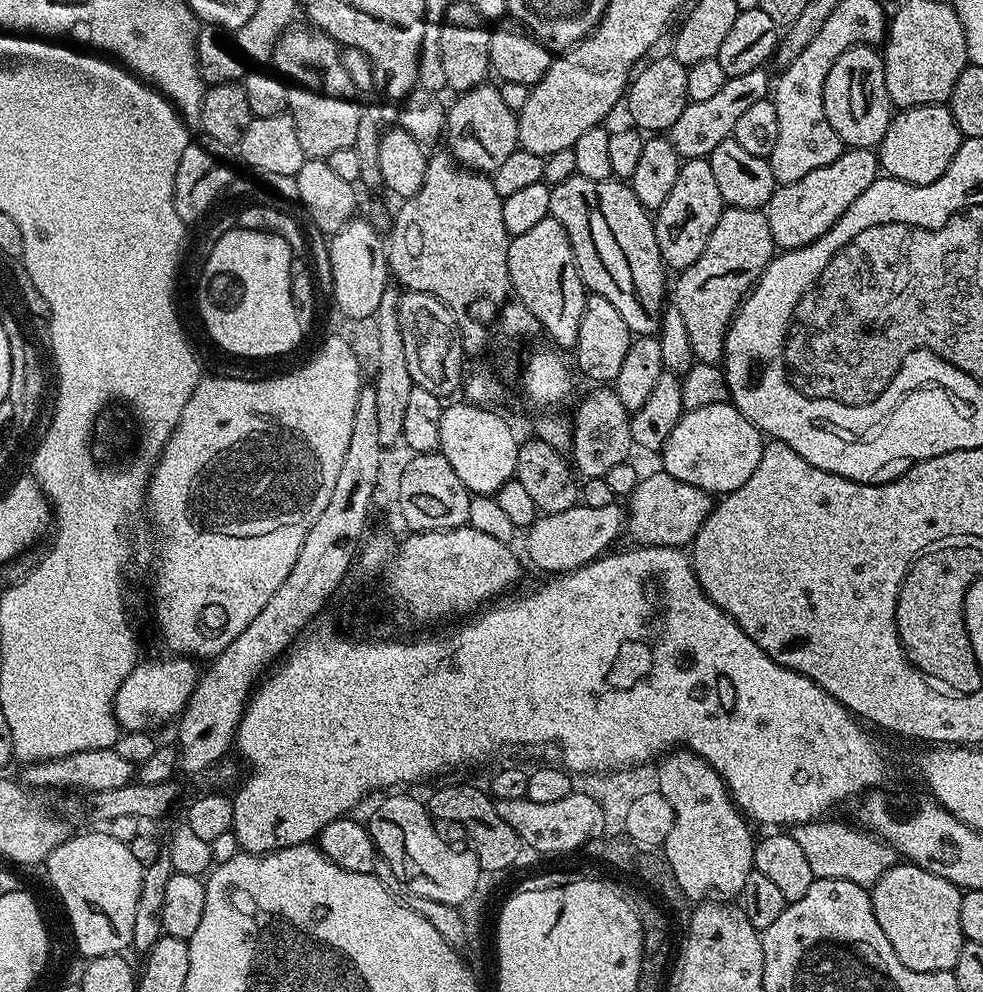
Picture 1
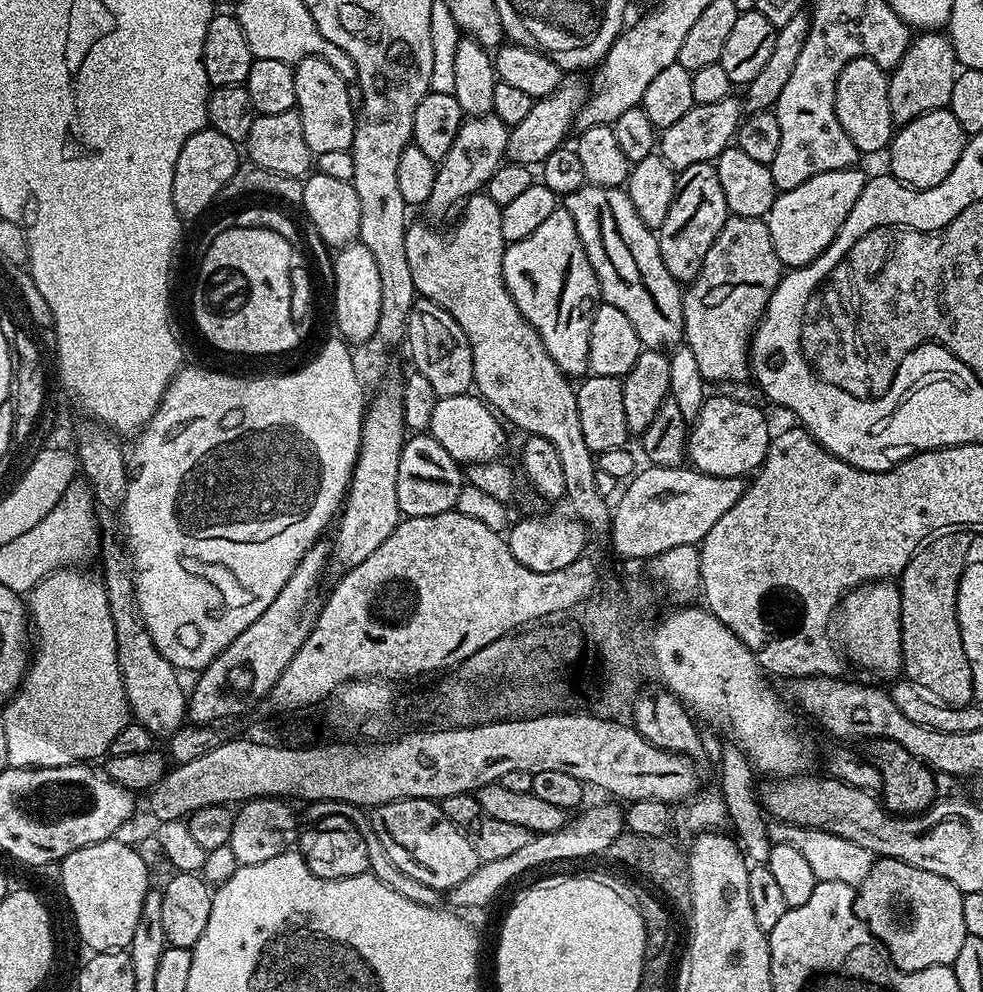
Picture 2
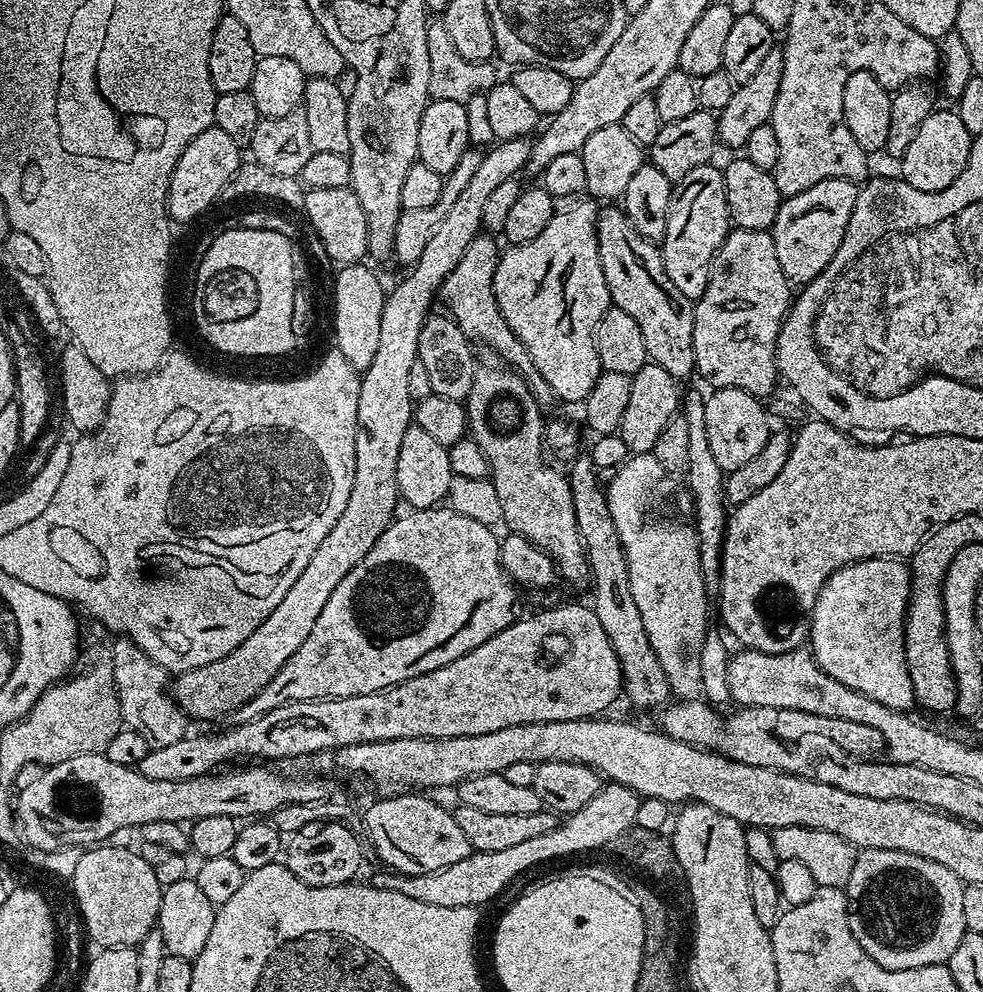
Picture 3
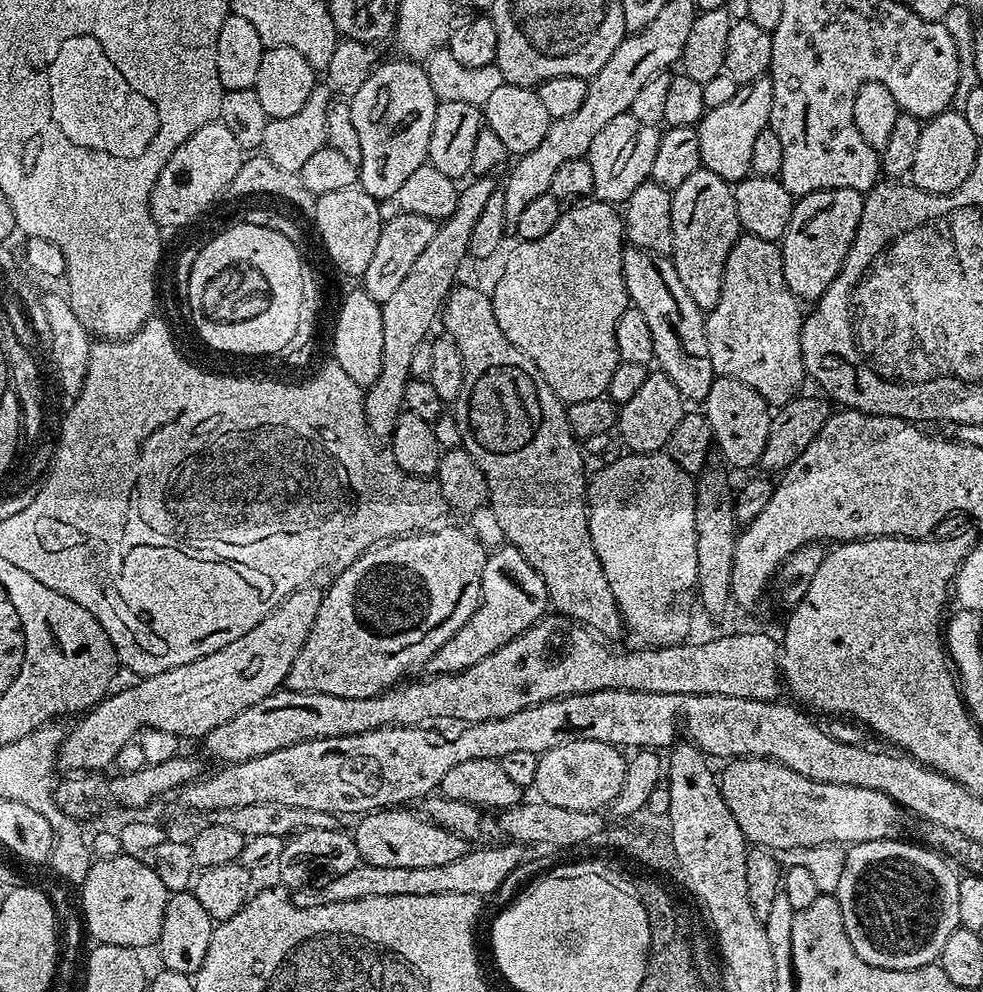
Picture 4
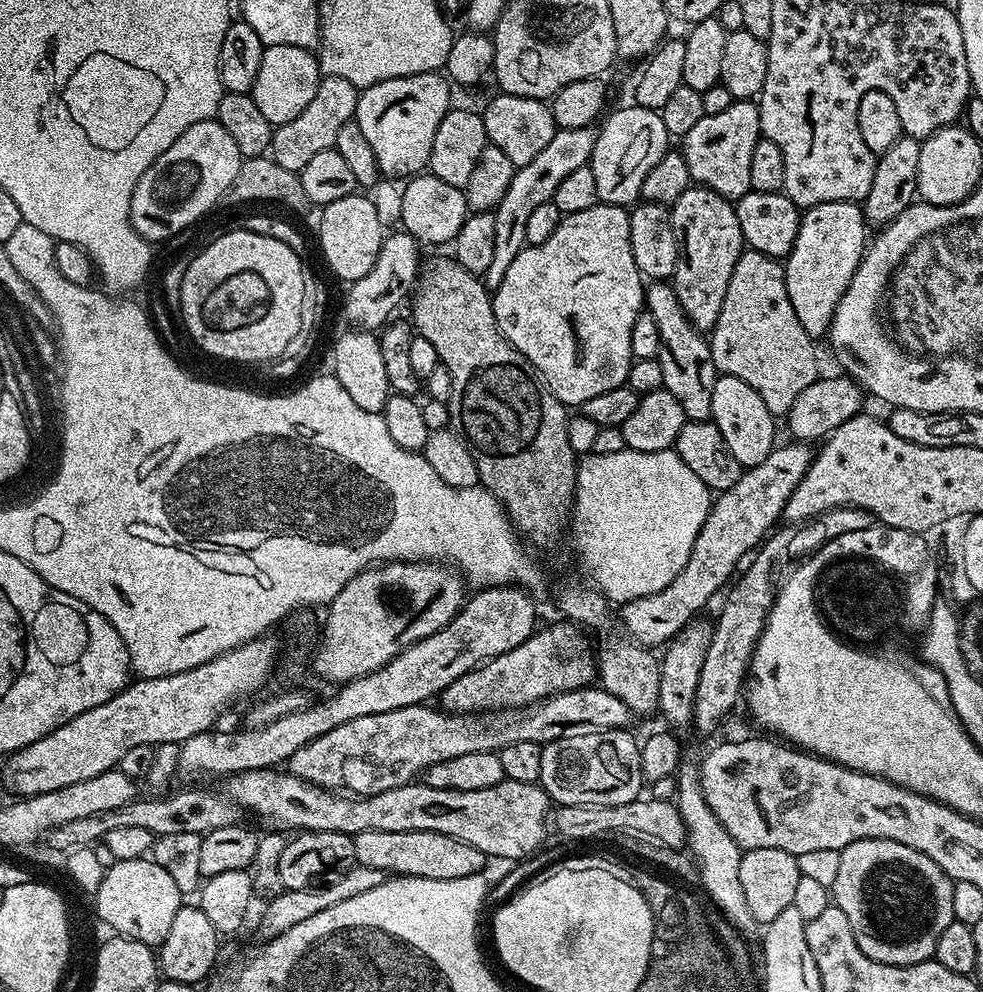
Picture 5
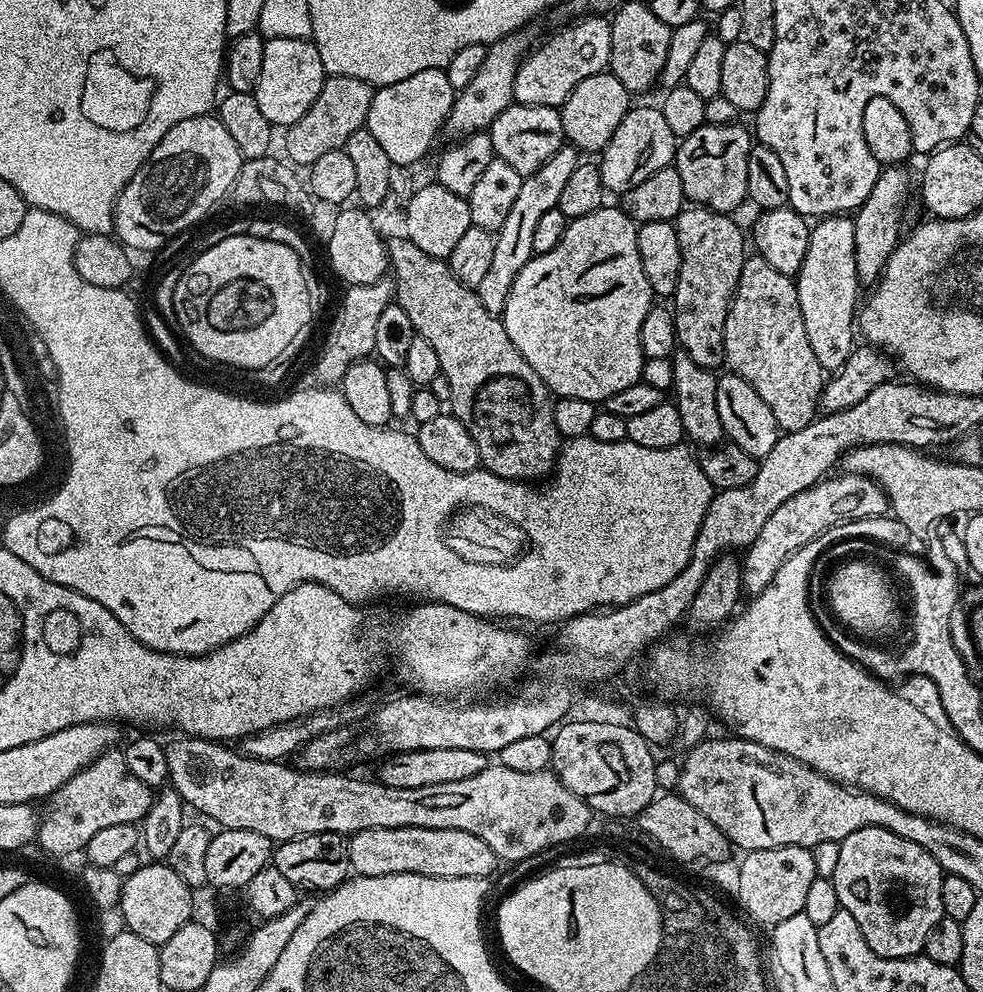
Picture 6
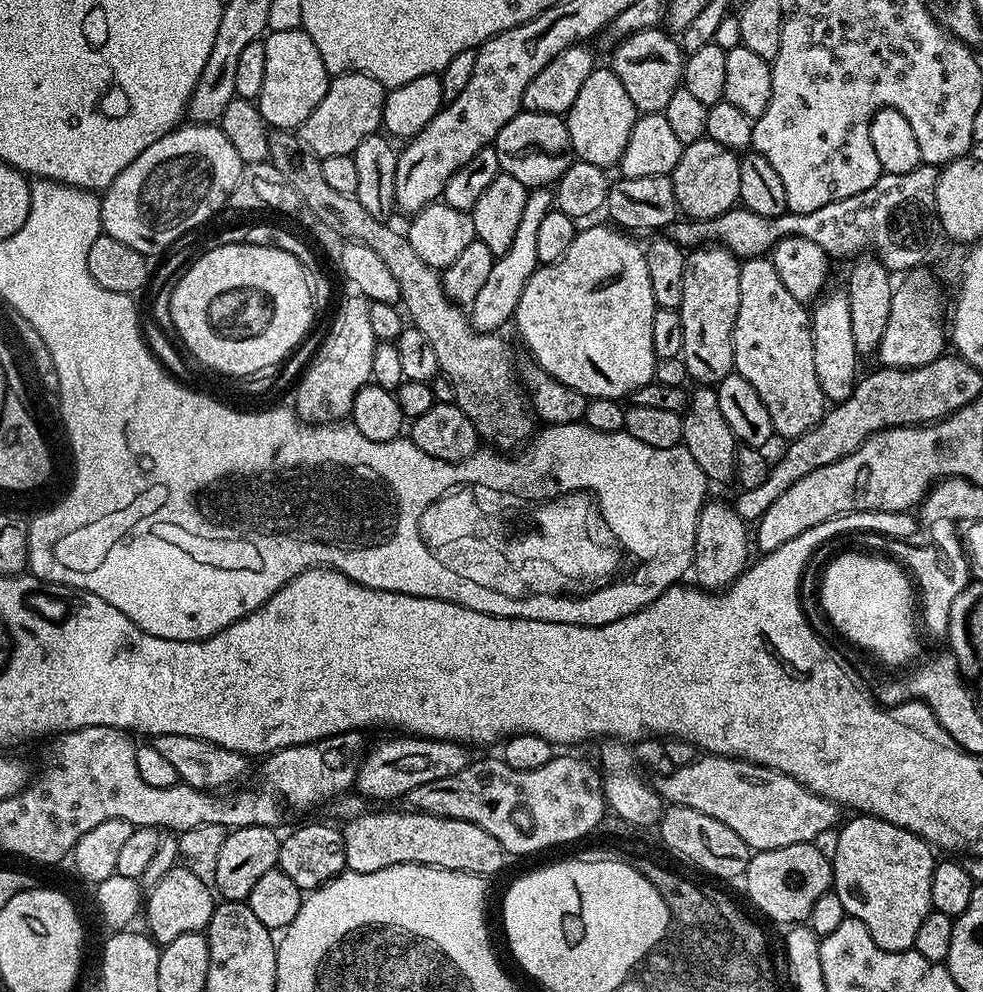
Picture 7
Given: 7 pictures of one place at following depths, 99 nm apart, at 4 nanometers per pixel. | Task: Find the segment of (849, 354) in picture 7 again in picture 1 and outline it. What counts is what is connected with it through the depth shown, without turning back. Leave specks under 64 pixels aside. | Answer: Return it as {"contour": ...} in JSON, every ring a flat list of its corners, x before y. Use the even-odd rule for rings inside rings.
{"contour":[[848,148,830,166,810,170,806,178,777,187,766,205,770,234,777,249,801,248,826,234,854,206,854,202,878,179,878,156,871,148]]}

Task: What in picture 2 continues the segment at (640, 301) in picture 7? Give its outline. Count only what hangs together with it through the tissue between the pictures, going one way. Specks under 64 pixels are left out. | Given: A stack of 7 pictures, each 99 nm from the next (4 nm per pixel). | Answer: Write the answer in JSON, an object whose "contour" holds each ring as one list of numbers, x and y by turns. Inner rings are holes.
{"contour":[[558,206,534,234,505,247,502,274,518,310,538,330,546,354,565,376,583,377,588,372,590,322,601,303,600,287,567,208]]}

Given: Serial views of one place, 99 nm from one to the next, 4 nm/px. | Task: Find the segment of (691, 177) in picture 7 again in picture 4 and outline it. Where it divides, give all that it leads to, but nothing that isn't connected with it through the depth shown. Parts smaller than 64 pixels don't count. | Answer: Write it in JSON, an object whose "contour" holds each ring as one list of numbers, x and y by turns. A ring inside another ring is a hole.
{"contour":[[765,74,754,82,739,85,734,98,729,98,722,106,707,109,696,128,700,162,706,170,714,170,718,178,729,182,739,182,752,171,750,153,754,142,762,130,770,124,772,105,772,77]]}

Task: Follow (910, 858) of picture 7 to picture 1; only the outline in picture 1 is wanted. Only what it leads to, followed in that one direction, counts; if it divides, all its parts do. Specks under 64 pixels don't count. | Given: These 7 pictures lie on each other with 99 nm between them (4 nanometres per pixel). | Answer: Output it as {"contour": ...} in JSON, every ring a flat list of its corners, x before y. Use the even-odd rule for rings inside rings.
{"contour":[[898,862,871,885,872,913,890,938,894,954,910,970,952,972,958,962,965,939,958,923,958,906,962,895,946,878,911,862]]}

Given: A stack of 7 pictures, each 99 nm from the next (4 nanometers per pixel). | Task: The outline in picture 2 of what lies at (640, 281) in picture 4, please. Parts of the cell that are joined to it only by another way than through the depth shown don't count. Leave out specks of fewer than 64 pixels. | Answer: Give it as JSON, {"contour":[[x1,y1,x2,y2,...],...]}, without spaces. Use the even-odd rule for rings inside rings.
{"contour":[[585,183,584,187,563,197,562,204,574,218,574,226,578,230,578,238,582,238,586,258,590,258,590,266,594,266,601,301,610,306,618,306,618,310,622,310,622,314,634,322,634,331,638,333,645,349,663,352,677,347,684,339,682,288,670,270,666,270,666,262,662,262,657,233,648,228,642,218,638,218,638,210,634,210,634,202,630,202,627,191,623,187,603,188,597,184]]}

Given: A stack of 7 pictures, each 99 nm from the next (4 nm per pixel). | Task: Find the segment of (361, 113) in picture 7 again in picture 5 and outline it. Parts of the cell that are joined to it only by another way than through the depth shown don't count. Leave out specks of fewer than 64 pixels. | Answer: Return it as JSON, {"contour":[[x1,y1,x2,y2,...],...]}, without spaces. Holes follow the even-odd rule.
{"contour":[[324,76,318,86,318,94,314,94,306,110,302,110,302,114,298,114,298,118,290,122,275,125,270,149,272,160,283,169,299,174,302,166,306,166,306,162,310,162,314,154,327,148,335,148,338,130,342,130,342,126,346,126,346,122,353,120,356,115,360,93,361,89,346,82,346,78]]}

